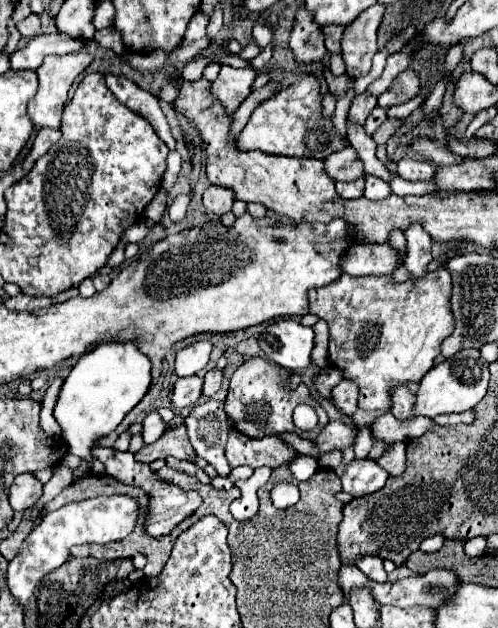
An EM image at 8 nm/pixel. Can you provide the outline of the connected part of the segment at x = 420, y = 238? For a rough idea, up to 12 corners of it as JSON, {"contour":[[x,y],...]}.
{"contour":[[409,226],[405,266],[413,278],[425,276],[433,240],[423,226]]}

